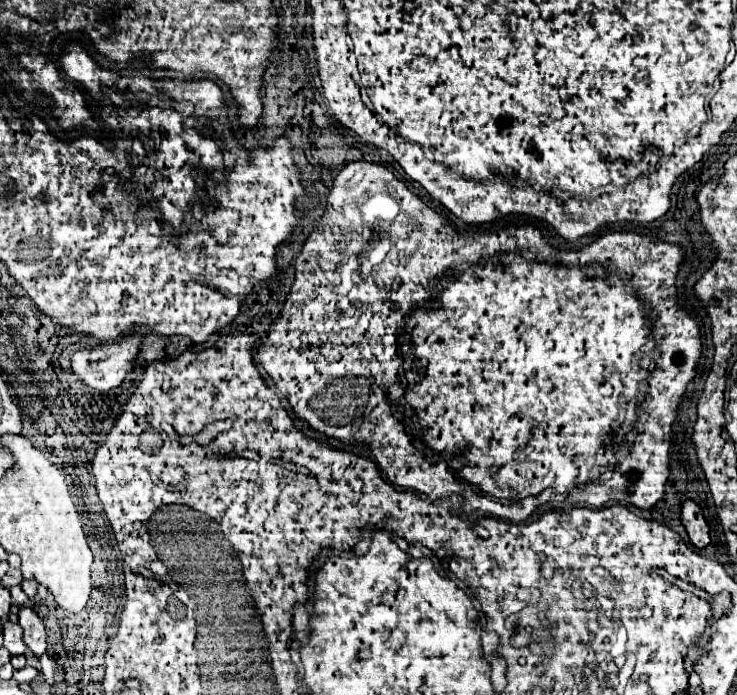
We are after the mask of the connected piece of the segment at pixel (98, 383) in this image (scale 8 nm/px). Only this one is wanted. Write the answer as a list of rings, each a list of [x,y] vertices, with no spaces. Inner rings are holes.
[[[135,332],[121,342],[75,352],[71,368],[87,386],[109,392],[125,380],[127,372],[135,370],[135,360],[141,352],[141,346],[143,336]]]

